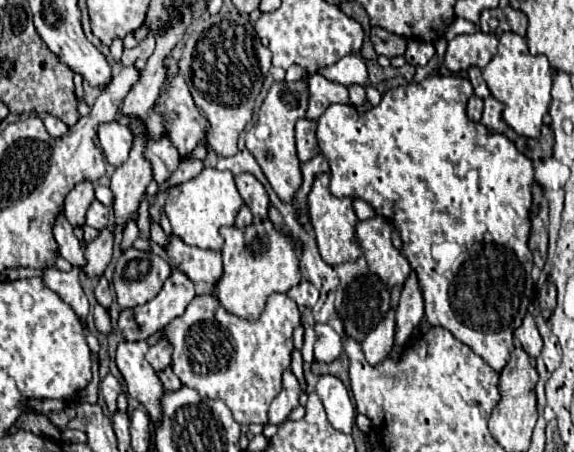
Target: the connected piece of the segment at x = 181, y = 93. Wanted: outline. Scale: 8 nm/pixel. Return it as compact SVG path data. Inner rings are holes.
M175 76L173 82L167 84L155 110L163 116L167 136L177 146L181 158L185 158L197 144L205 142L209 124L199 116L183 76Z

